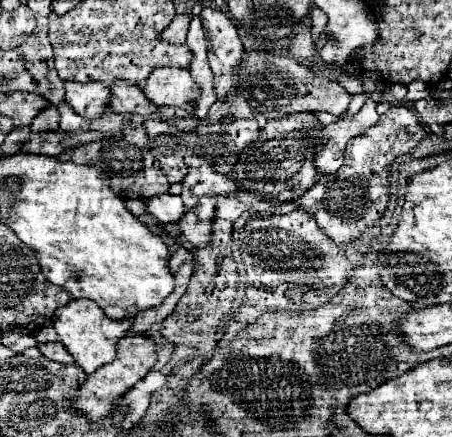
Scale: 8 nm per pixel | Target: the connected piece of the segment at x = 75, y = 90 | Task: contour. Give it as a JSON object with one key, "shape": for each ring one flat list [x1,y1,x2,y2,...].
{"shape":[[64,81,66,103,86,119,98,119,108,105,108,87,104,83]]}

